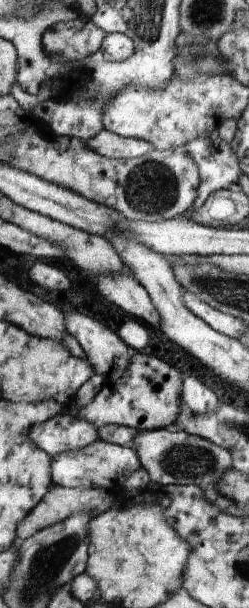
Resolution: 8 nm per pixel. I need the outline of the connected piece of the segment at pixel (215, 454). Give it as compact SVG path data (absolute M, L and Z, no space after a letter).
M163 428L139 431L135 435L135 443L135 451L142 467L147 471L150 481L157 486L197 485L204 489L215 485L229 469L233 468L228 449L183 430Z

